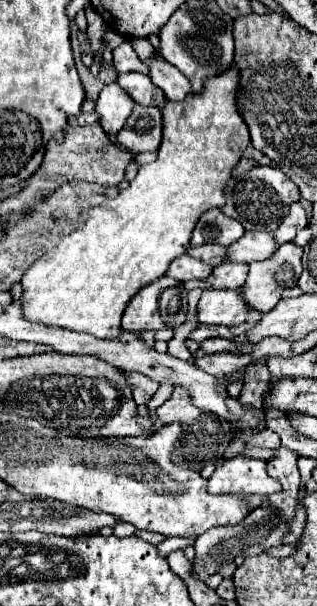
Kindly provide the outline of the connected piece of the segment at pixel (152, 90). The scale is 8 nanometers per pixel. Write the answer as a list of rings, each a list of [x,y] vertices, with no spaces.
[[[121,73],[117,83],[129,93],[129,97],[139,105],[153,105],[159,107],[161,101],[165,103],[165,95],[159,87],[151,83],[151,79],[143,73]]]

